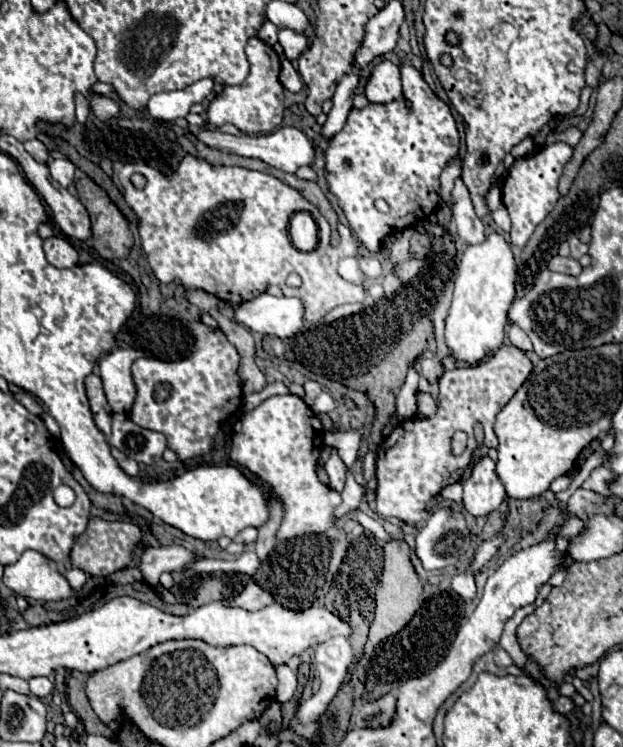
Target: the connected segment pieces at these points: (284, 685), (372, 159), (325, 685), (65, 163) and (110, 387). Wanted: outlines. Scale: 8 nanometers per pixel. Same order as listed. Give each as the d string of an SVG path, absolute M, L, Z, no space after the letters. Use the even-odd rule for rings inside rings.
M286 665L276 667L278 685L275 698L279 703L290 700L298 686L296 674Z
M402 64L400 74L402 74L404 98L388 104L370 102L362 110L352 108L348 114L346 126L330 140L330 146L326 150L328 190L338 198L338 204L344 210L352 232L370 254L376 254L380 250L380 242L386 236L412 228L416 222L430 216L438 208L440 174L454 158L458 158L458 148L460 148L460 134L456 128L456 120L450 112L450 106L432 92L432 88L422 78L422 72L416 70L414 66ZM406 98L412 102L410 110L406 108L406 102L404 102ZM344 160L350 160L350 168L344 168ZM376 198L384 198L390 204L388 214L382 214L374 208Z
M340 636L330 638L316 648L316 668L320 678L320 690L310 700L300 704L298 716L302 722L314 720L326 710L326 706L336 696L352 660L354 660L354 652L346 638L340 638Z
M50 160L48 162L48 168L50 168L50 174L52 174L52 178L60 184L60 186L64 186L64 188L68 188L72 182L74 182L74 164L70 162L70 160Z
M124 347L108 352L100 360L100 378L112 412L130 412L136 398L136 386L132 382L130 366L136 358L141 357L144 357L144 352L138 352L134 347Z

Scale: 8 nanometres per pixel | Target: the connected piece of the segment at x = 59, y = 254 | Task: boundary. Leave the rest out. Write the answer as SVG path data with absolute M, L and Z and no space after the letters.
M58 236L44 240L44 254L46 260L56 268L72 268L78 262L78 252Z

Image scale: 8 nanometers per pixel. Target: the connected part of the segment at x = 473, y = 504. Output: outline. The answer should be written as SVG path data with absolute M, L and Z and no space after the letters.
M482 456L464 486L464 506L472 516L488 516L498 510L506 498L506 490L494 472L494 460Z

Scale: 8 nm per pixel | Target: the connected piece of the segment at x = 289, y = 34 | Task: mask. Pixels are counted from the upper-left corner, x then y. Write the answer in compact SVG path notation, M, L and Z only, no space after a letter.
M280 30L278 32L278 42L284 48L284 56L294 62L306 48L306 36L304 34L296 34L294 30Z

